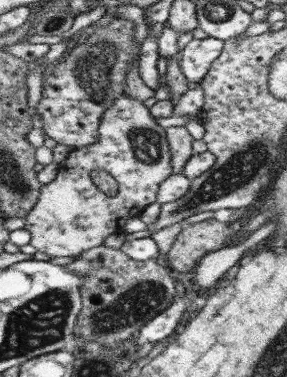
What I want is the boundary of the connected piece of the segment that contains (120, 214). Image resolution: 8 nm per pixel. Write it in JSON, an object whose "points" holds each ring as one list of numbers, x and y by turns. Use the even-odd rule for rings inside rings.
{"points":[[126,91,107,108,99,118,98,135,95,143,74,148,59,164,55,181,40,186,37,202,24,217,23,229,29,232,29,245,49,257,73,257,95,246,101,246,111,233,122,231,129,217,138,216,143,208,154,203,158,185,172,174,170,153,165,131,155,123,146,106,139,100,131,100],[103,168,118,185,115,195,107,196,90,178,90,171]]}

